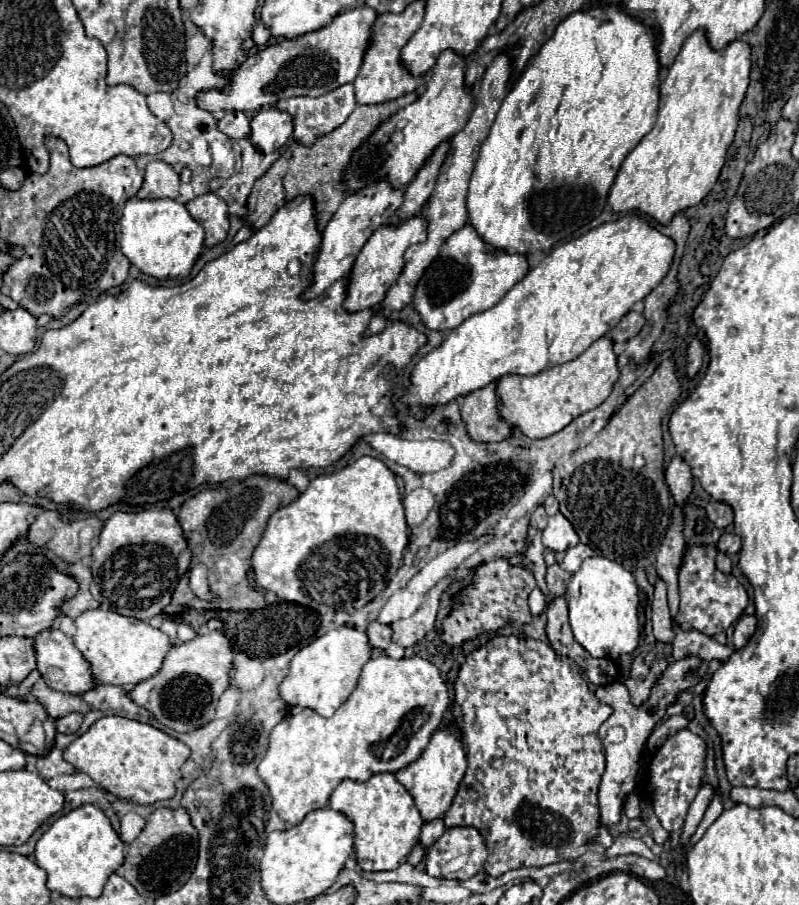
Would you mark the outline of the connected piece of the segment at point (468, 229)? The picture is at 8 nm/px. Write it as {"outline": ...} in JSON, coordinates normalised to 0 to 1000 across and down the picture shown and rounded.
{"outline":[[[589,248],[567,256],[522,312],[517,336],[539,365],[567,365],[597,345],[617,340],[662,301],[657,281],[637,281],[610,270]]]}

